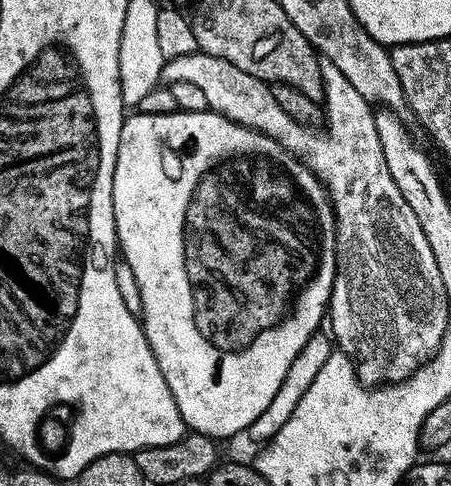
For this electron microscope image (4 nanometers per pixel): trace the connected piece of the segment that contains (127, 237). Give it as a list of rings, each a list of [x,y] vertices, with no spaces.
[[[210,110],[205,112],[172,111],[167,113],[166,116],[130,115],[123,126],[119,158],[115,166],[115,186],[113,187],[119,252],[131,266],[131,270],[135,270],[135,279],[139,282],[139,290],[143,294],[143,327],[145,336],[148,338],[151,350],[159,362],[159,370],[163,370],[163,378],[167,378],[167,386],[179,406],[181,417],[185,420],[186,429],[198,436],[208,436],[211,440],[224,442],[224,440],[231,439],[232,436],[239,435],[240,432],[241,435],[248,433],[249,427],[259,419],[263,414],[263,410],[267,410],[267,406],[271,406],[272,400],[275,399],[275,394],[279,394],[279,390],[283,390],[283,382],[287,378],[287,373],[291,371],[295,358],[299,358],[299,354],[303,354],[307,342],[311,342],[311,338],[322,331],[321,323],[323,325],[326,323],[327,313],[330,311],[330,304],[332,302],[332,290],[337,276],[337,218],[329,194],[321,180],[306,164],[297,159],[296,156],[285,149],[279,142],[264,136],[262,133],[257,133],[253,129],[237,125],[235,122],[229,121],[228,118],[220,116],[217,112]]]

